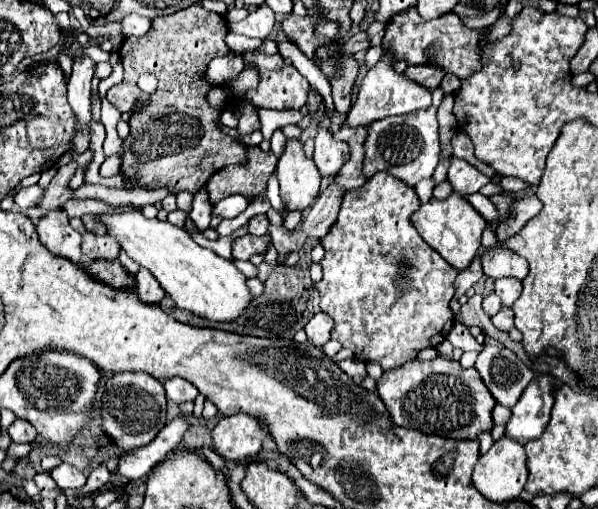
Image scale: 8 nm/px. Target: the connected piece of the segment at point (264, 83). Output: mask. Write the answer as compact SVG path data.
M246 51L246 53L242 53L242 59L244 59L244 65L254 65L258 69L258 75L260 75L258 87L246 91L248 103L252 103L258 109L296 109L296 111L306 105L308 91L310 91L306 77L302 77L296 71L296 67L284 65L284 61L278 53L276 55L264 55L264 53Z

